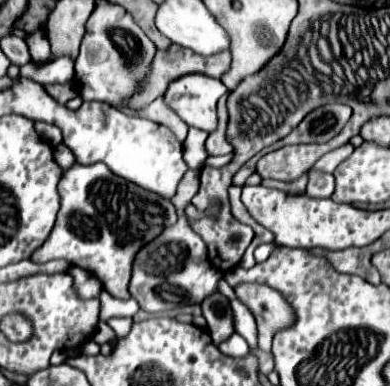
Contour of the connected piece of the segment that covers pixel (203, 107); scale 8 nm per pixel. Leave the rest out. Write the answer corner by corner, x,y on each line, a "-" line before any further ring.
188,73
168,85
164,103
188,125
210,133
216,129
216,103
226,93
228,89
220,79

